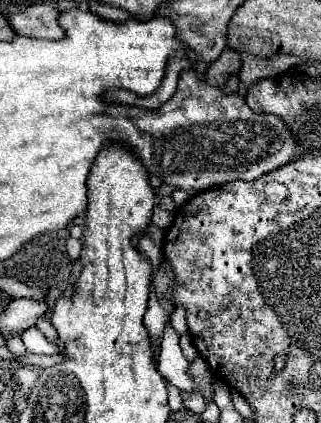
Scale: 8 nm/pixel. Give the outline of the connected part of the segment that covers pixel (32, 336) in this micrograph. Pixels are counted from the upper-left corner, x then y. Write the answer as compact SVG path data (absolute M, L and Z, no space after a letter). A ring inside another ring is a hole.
M30 327L22 333L22 341L30 353L40 353L40 355L56 355L58 347L50 343L44 333L38 327Z

